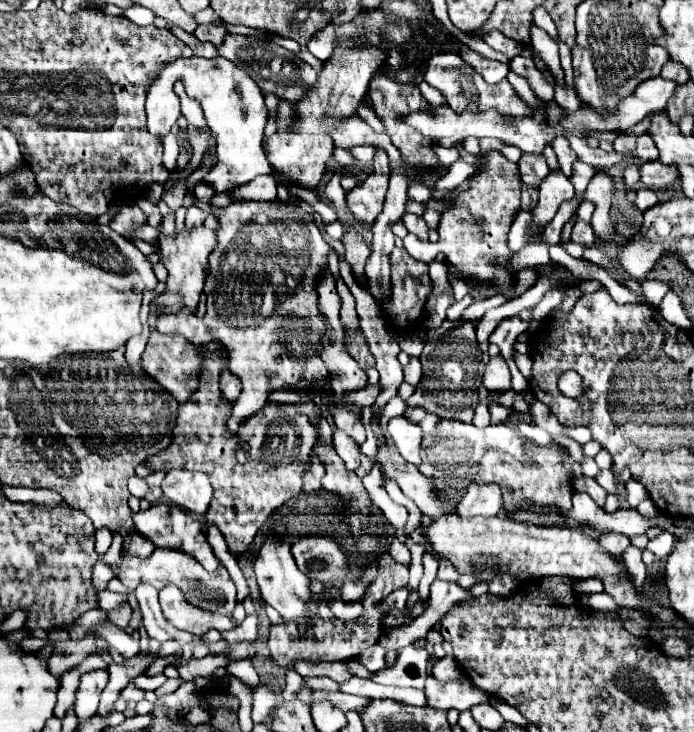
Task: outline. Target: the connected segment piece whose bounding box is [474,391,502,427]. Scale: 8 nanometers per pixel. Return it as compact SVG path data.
M498 391L498 393L494 393L494 395L488 395L484 401L478 401L478 407L476 407L476 411L474 411L474 425L476 425L476 427L488 427L488 425L490 425L488 405L490 405L490 401L498 403L500 395L502 395L502 393Z

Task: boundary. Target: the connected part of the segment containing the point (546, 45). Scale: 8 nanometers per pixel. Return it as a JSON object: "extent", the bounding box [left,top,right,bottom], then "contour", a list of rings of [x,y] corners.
{"extent":[532,27,564,83],"contour":[[[540,27],[532,29],[532,47],[540,55],[540,59],[548,65],[548,69],[554,73],[556,83],[564,83],[564,73],[560,67],[560,55],[558,55],[558,43]]]}

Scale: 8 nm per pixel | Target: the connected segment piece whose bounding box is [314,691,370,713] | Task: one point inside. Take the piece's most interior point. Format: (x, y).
(345, 702)

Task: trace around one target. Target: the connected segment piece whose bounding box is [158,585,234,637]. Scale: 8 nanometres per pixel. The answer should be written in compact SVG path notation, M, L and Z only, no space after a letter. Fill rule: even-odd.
M168 585L160 591L158 595L160 599L160 607L162 607L162 615L164 619L174 625L176 629L194 633L194 635L204 635L210 629L218 629L218 631L228 631L234 627L230 617L218 615L218 613L208 613L202 611L200 607L194 607L192 603L186 601L186 597L182 595L182 591L178 591L178 587Z

